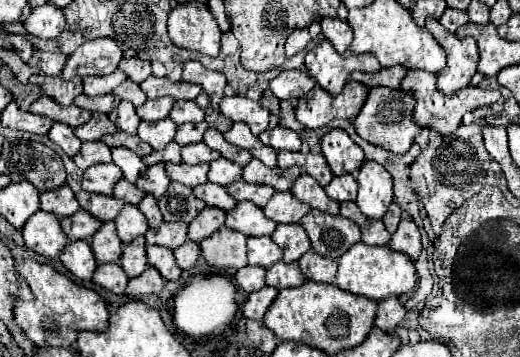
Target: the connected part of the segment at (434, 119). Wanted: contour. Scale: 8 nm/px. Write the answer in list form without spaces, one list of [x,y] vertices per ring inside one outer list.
[[[409,70],[407,76],[403,78],[403,84],[401,84],[401,90],[409,92],[413,98],[415,98],[415,110],[413,110],[413,122],[421,128],[431,128],[439,134],[453,134],[459,124],[461,124],[461,118],[465,112],[471,112],[471,110],[477,110],[481,106],[491,106],[493,102],[497,102],[501,98],[499,90],[481,90],[481,88],[475,88],[475,86],[469,86],[465,90],[459,90],[457,94],[453,96],[445,96],[437,90],[435,86],[435,76],[429,74],[429,72],[423,72],[423,70]]]

